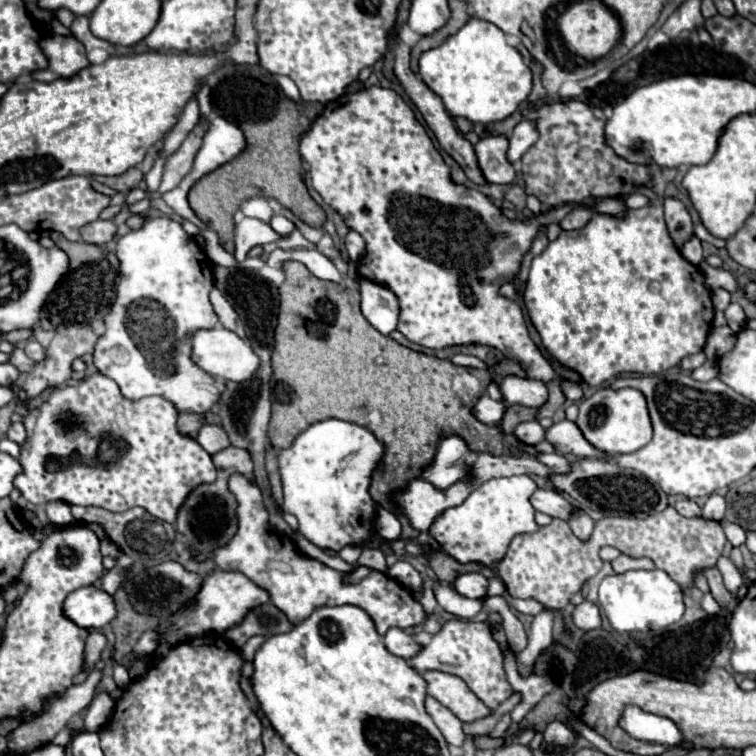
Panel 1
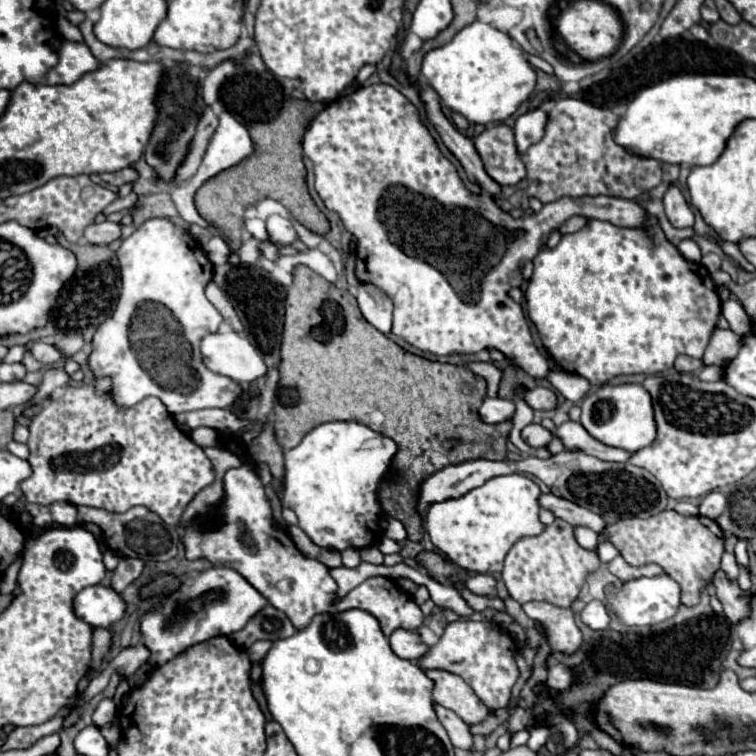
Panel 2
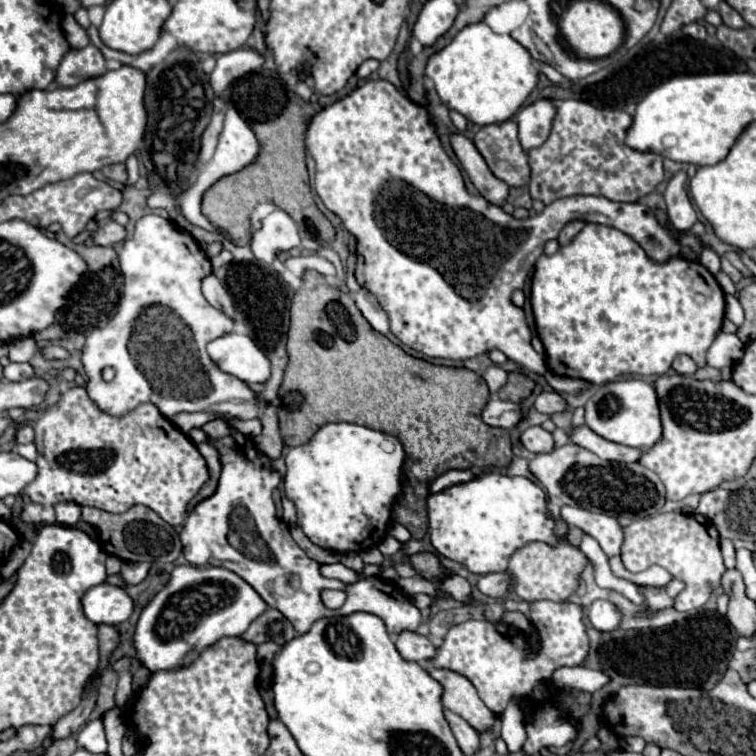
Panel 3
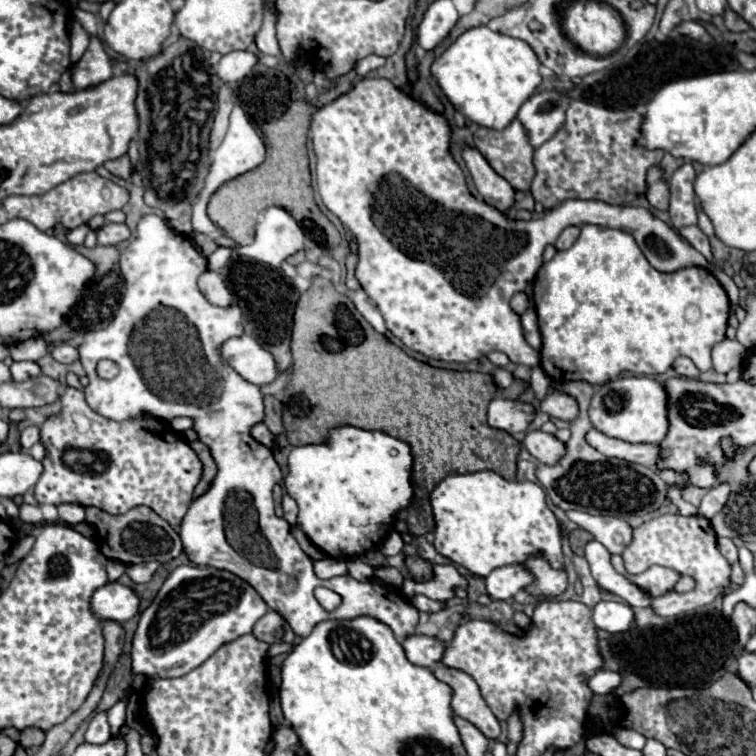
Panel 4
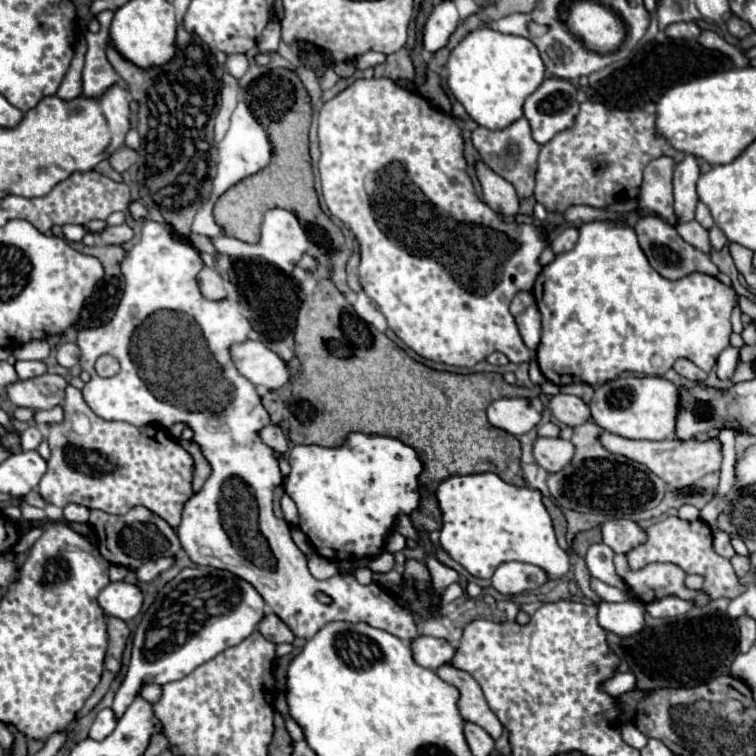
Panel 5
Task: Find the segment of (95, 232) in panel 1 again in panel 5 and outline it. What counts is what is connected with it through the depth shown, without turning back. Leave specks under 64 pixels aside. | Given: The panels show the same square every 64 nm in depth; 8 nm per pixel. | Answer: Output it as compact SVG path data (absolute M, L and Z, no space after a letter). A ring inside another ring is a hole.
M120 224L120 226L106 226L98 238L100 242L104 244L124 244L124 242L130 242L134 236L132 228L128 224Z

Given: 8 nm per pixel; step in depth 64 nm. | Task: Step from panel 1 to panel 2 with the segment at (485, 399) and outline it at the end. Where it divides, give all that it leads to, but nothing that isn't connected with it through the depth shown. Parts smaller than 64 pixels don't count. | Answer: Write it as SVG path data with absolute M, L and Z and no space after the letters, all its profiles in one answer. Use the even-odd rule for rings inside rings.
M484 398L478 414L486 424L500 424L508 418L512 418L516 412L514 402L506 400L506 398Z

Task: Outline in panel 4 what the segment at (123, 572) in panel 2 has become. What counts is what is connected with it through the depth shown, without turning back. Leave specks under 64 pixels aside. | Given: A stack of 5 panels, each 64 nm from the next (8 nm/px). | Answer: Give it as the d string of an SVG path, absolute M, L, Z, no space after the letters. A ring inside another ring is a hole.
M144 562L136 566L126 566L126 574L130 576L132 582L140 584L140 582L148 582L156 572L156 568L158 568L158 562Z

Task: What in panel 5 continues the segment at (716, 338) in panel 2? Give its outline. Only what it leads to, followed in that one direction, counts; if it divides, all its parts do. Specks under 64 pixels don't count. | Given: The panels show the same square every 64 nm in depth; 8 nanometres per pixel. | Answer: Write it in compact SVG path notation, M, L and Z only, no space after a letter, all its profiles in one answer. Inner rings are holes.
M726 346L718 354L718 360L716 360L716 374L718 374L718 378L730 378L734 368L736 368L736 364L738 364L738 358L740 358L740 348Z

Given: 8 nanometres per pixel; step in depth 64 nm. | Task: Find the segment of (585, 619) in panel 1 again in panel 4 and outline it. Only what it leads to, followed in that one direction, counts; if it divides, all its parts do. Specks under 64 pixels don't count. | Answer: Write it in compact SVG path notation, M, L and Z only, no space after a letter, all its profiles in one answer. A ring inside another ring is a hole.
M602 600L592 608L592 622L606 632L624 632L632 624L632 608L622 602Z

